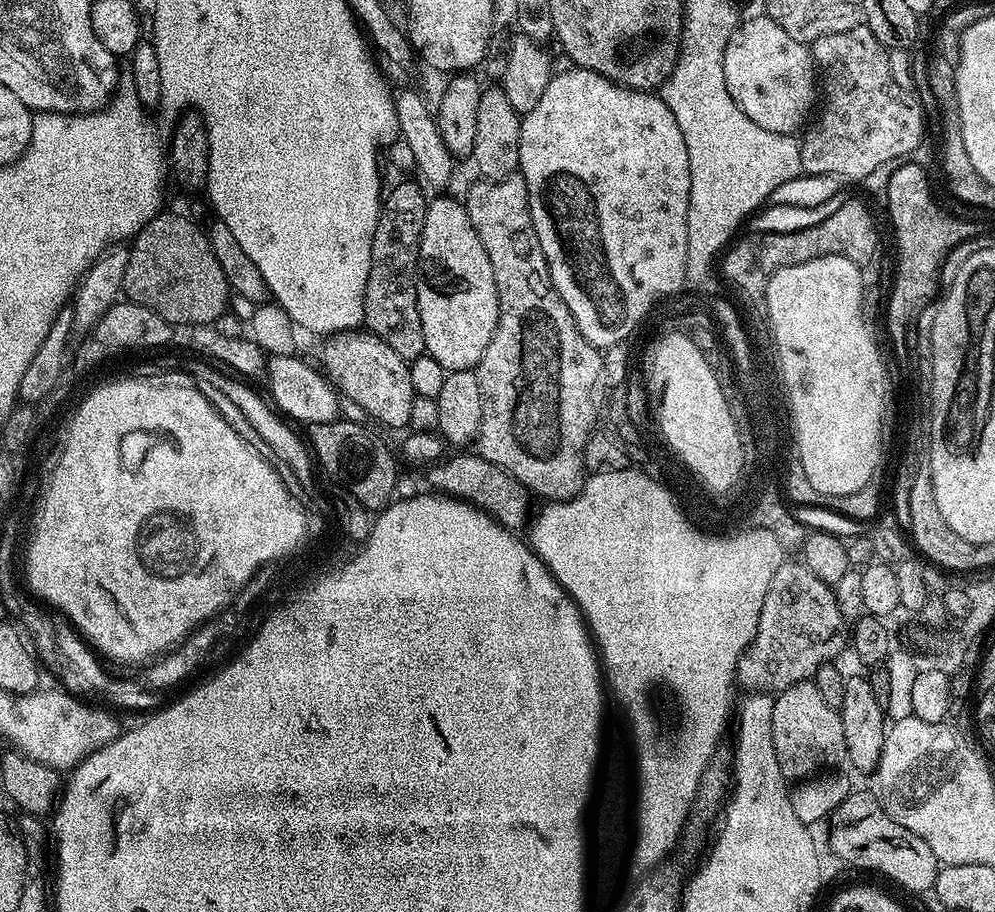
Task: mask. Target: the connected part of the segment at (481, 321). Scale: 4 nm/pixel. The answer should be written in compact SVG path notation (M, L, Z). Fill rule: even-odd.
M436 194L429 199L426 222L422 226L420 262L416 269L416 301L422 318L425 353L434 357L444 367L445 373L450 373L472 370L479 365L482 354L486 354L486 346L490 346L490 338L494 338L496 333L500 303L490 254L486 254L486 246L482 246L482 238L478 238L470 222L467 207L463 203L460 205L452 196L442 195L446 194Z

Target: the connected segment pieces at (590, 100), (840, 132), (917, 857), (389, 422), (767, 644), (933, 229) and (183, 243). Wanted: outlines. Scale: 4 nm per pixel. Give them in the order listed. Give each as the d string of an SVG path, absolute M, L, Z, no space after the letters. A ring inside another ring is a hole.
M569 67L569 72L560 72L551 77L542 90L542 98L534 110L523 113L520 122L520 166L519 175L523 176L528 191L528 205L532 215L532 225L538 234L542 254L548 263L548 273L552 287L566 302L578 330L594 347L607 350L611 343L620 339L632 328L641 313L652 303L653 296L658 296L668 289L677 292L681 285L679 273L685 271L684 261L684 219L690 210L690 154L686 154L686 138L678 130L678 121L670 114L670 106L652 92L635 92L606 79L602 74L585 68Z
M864 22L842 34L826 34L810 47L812 59L822 69L822 107L819 109L820 117L819 112L815 117L816 125L814 120L800 140L802 169L807 175L844 174L849 182L860 182L882 162L909 156L914 146L924 141L926 117L923 106L909 89L894 82L888 61L889 49L880 44Z
M871 791L851 792L832 811L827 824L828 844L832 847L830 852L840 864L877 872L908 892L924 892L927 888L929 891L935 885L938 861L930 846L926 846L918 834L910 834L906 826L898 826L898 822L894 822L894 818L882 810L879 800Z
M367 330L338 332L324 344L326 376L345 401L353 400L368 416L388 428L407 429L412 420L414 393L410 382L409 361L403 360L382 338Z
M802 562L780 564L778 570L774 570L770 590L766 590L754 638L737 664L736 675L740 683L748 690L777 689L781 692L803 680L812 680L822 665L832 664L835 656L846 648L844 620L846 613L838 606L833 585L822 582L822 578L814 578Z
M910 163L899 166L890 177L886 209L896 219L903 256L891 306L892 335L896 337L896 344L910 344L908 331L911 330L912 323L924 311L927 313L930 305L937 299L941 291L940 276L942 277L944 259L948 257L950 250L954 250L954 246L958 246L964 240L971 240L978 232L974 225L943 212L936 205L936 200L932 197L932 188L928 185L927 174L923 167Z
M157 214L153 220L146 222L141 232L131 237L122 292L131 303L154 310L154 314L158 314L173 326L215 325L217 318L230 308L230 289L226 274L222 274L222 266L218 266L218 258L214 258L210 250L207 231L203 227L199 228L188 216Z

